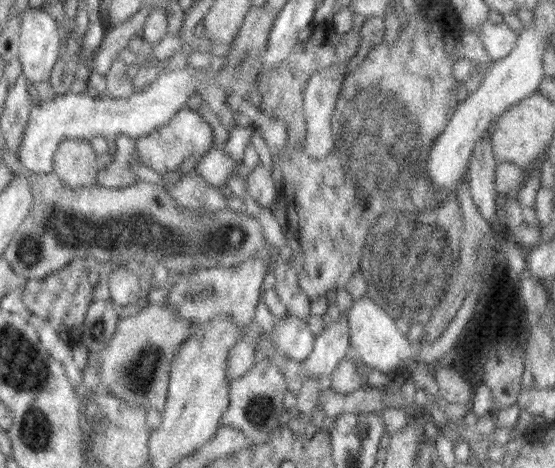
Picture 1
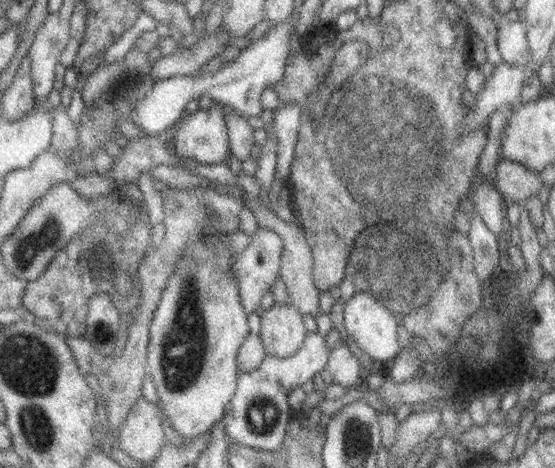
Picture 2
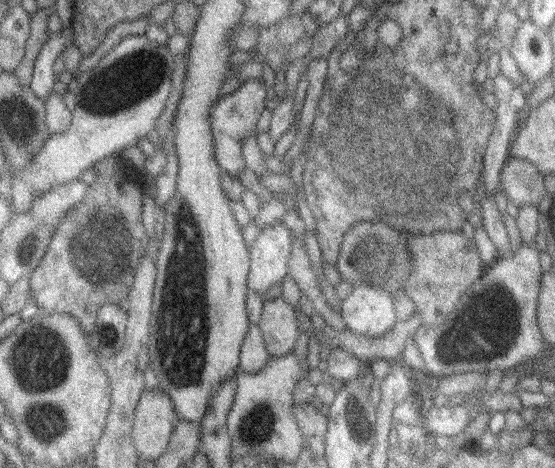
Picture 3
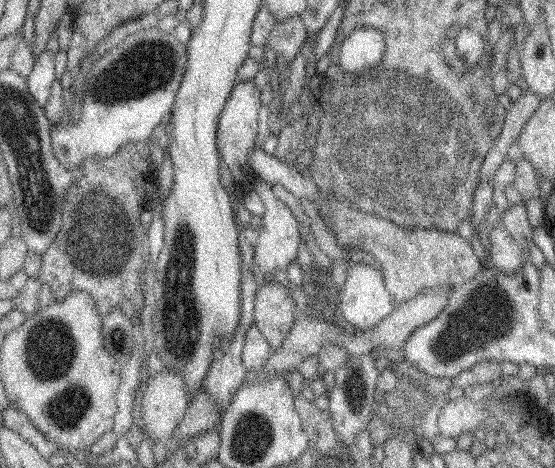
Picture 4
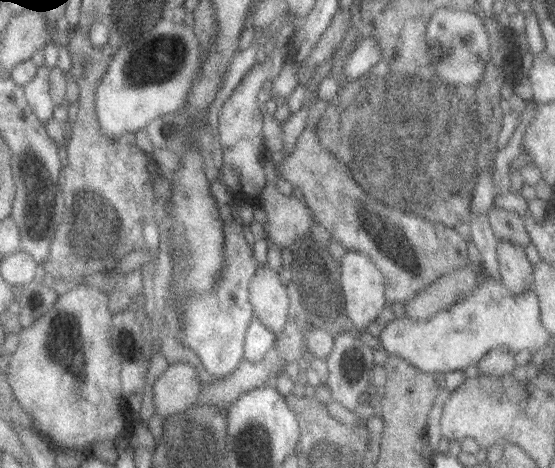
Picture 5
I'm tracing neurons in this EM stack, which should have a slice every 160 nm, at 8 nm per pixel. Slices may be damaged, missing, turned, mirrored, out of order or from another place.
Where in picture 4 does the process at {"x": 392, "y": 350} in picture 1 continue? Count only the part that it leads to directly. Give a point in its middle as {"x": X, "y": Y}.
{"x": 363, "y": 303}

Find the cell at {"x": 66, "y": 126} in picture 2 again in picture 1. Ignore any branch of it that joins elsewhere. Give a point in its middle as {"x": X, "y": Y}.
{"x": 75, "y": 164}

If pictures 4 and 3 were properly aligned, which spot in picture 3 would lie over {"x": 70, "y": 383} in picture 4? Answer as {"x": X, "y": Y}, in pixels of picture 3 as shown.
{"x": 70, "y": 383}

